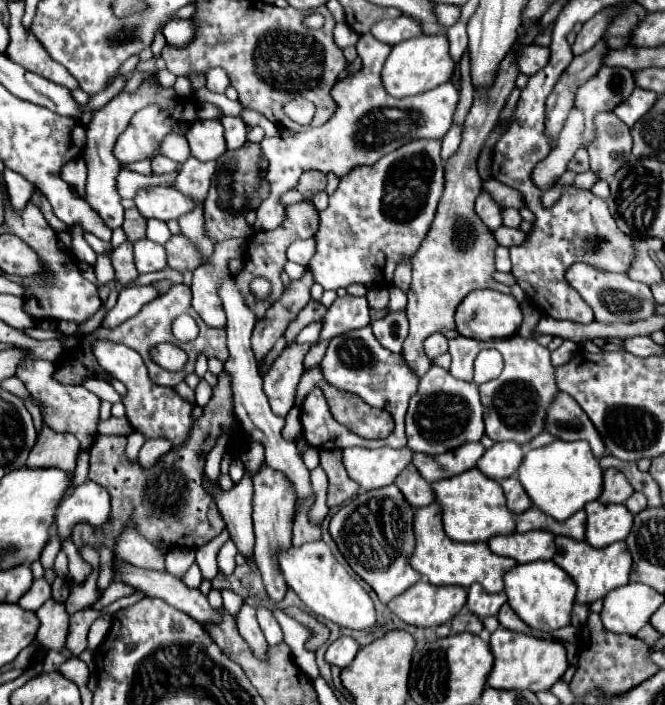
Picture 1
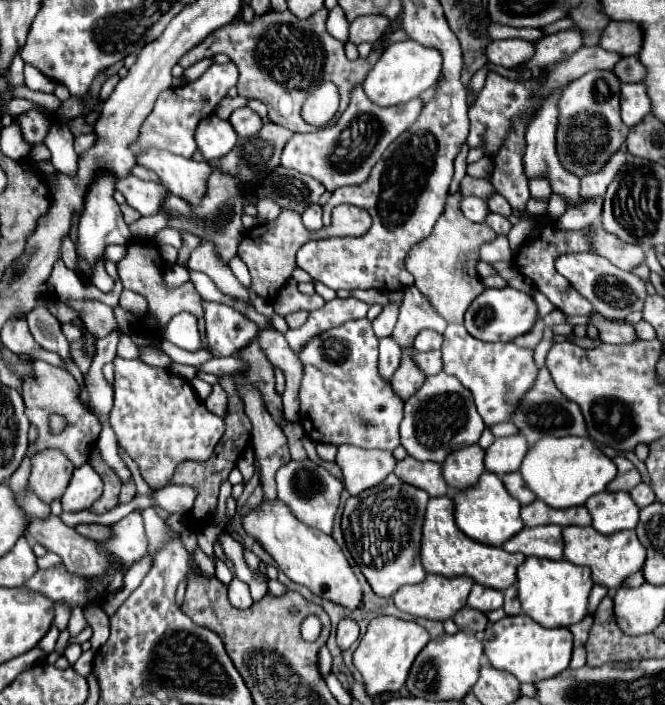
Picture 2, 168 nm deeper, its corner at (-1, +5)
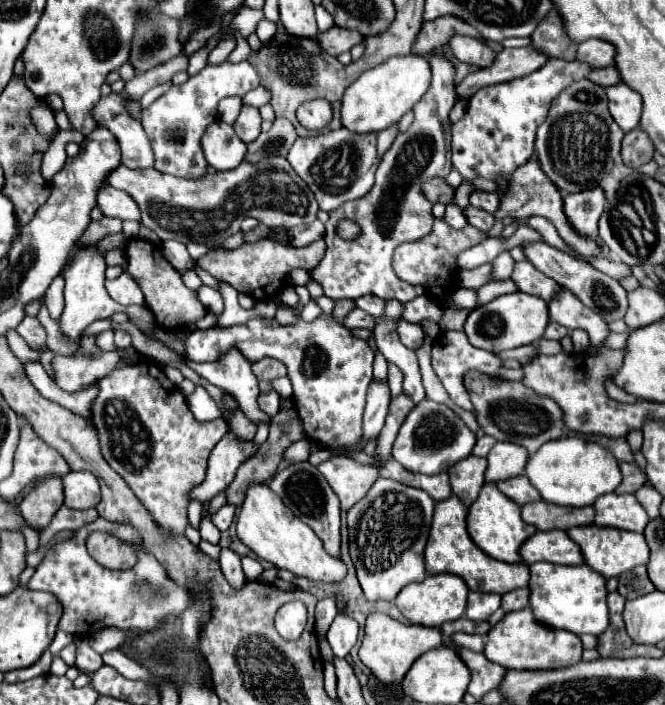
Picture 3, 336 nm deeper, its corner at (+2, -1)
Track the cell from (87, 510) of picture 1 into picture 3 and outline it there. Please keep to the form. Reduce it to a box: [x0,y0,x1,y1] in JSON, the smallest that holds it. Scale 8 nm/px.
[63,471,99,509]

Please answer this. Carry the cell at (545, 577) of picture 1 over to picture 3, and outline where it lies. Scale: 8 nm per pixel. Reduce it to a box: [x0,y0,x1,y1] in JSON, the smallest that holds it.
[529,563,609,635]

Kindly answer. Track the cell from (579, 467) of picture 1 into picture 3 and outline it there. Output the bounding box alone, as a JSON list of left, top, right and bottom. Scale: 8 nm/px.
[525,437,621,507]

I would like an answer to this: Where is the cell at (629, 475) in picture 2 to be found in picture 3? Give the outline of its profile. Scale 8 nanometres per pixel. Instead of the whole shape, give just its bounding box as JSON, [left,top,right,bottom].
[615,463,645,493]

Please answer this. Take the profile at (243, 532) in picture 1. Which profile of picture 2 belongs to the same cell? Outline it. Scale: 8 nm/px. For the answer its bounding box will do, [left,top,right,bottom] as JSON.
[238,447,254,481]

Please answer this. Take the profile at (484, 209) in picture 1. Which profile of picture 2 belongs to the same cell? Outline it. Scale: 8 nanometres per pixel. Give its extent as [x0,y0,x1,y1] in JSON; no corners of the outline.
[460,197,490,223]

